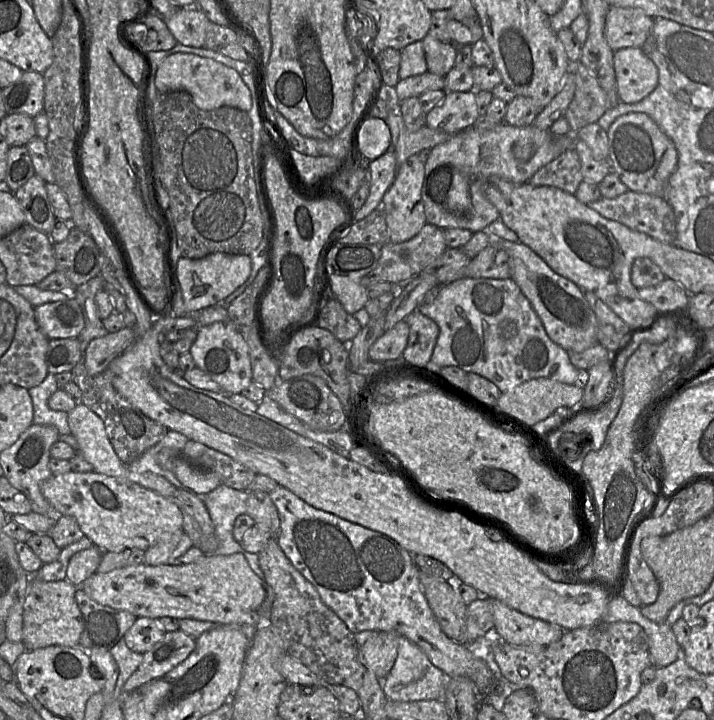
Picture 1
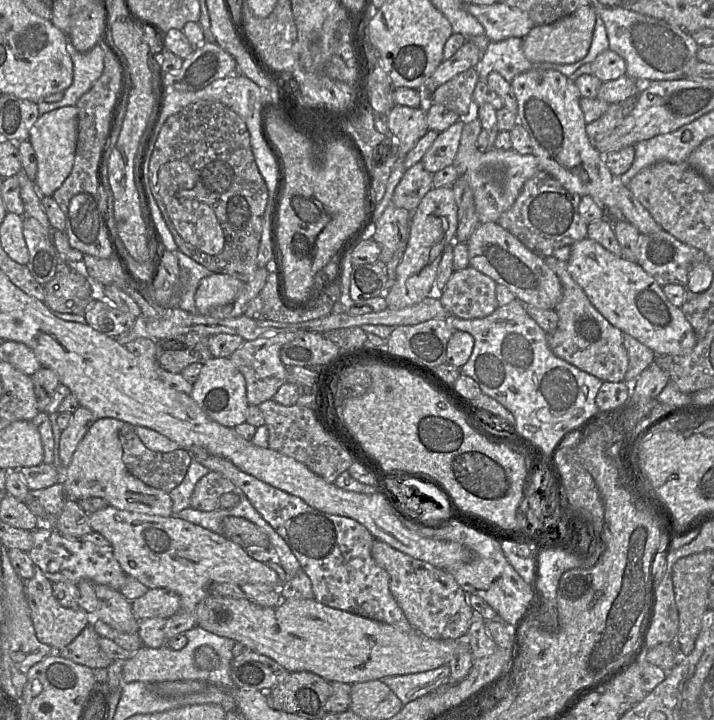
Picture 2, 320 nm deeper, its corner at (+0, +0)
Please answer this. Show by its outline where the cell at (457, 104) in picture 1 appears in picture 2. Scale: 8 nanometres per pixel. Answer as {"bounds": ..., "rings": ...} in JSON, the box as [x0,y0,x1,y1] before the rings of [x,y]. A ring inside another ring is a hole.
{"bounds":[421,119,464,174],"rings":[[[460,119],[438,134],[422,158],[421,162],[425,170],[434,174],[453,164],[458,151],[463,126],[464,121]]]}

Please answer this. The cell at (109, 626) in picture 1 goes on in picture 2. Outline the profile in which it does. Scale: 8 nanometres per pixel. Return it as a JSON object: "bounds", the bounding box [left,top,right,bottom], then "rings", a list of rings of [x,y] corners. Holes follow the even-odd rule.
{"bounds":[55,625,113,669],"rings":[[[88,625],[69,645],[55,653],[91,669],[108,668],[113,661],[101,649],[99,637],[94,628]]]}

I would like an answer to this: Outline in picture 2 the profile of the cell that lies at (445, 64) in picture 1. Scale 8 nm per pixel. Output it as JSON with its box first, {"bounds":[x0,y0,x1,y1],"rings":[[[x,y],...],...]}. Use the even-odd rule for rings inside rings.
{"bounds":[432,67,478,119],"rings":[[[471,67],[438,86],[432,93],[432,103],[443,105],[456,112],[460,119],[466,119],[473,101],[473,91],[478,81],[478,73],[474,67]]]}

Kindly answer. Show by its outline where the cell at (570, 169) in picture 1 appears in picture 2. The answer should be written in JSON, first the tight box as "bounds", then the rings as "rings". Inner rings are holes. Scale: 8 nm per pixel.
{"bounds":[497,171,588,258],"rings":[[[539,171],[524,183],[514,204],[499,217],[497,223],[533,252],[543,258],[550,257],[557,250],[588,237],[588,224],[579,211],[581,198],[565,189],[549,173]]]}

